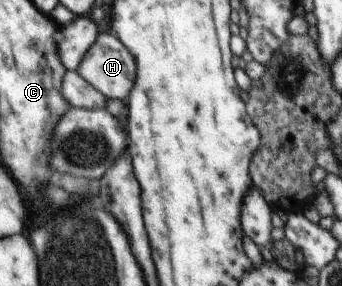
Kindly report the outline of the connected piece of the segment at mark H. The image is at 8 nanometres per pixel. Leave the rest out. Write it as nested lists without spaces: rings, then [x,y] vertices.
[[[100,33],[78,73],[106,97],[128,99],[136,81],[136,63],[114,35]]]

